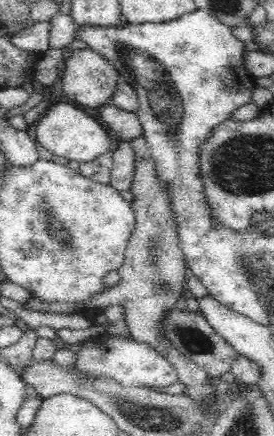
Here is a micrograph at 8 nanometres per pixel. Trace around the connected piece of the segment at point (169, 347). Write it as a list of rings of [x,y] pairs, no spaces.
[[[153,157],[136,158],[133,162],[133,182],[129,190],[133,195],[131,210],[135,215],[135,227],[124,252],[123,264],[117,271],[120,280],[103,294],[87,301],[86,306],[98,306],[103,309],[115,305],[123,306],[125,325],[129,329],[130,336],[153,346],[161,356],[167,358],[176,368],[178,380],[187,386],[186,396],[190,396],[196,402],[207,400],[216,392],[205,381],[208,374],[193,361],[182,356],[166,338],[162,338],[165,314],[169,314],[169,310],[172,310],[184,296],[183,282],[188,265],[184,252],[178,244],[176,222],[172,218],[172,198],[168,194],[168,186],[158,178]]]

